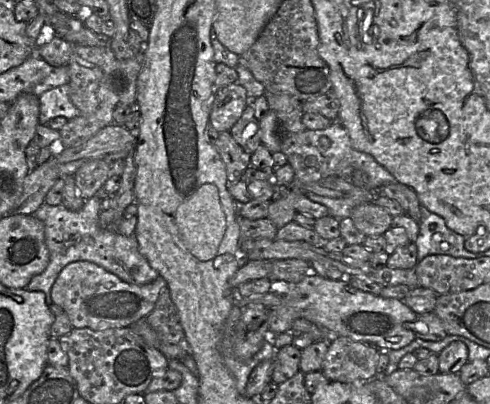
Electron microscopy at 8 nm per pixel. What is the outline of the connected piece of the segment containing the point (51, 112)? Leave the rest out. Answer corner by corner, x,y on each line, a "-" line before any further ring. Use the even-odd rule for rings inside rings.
69,83
52,88
39,96
40,115
39,124
47,124
58,116
67,120
79,115
79,110
73,105
69,98

